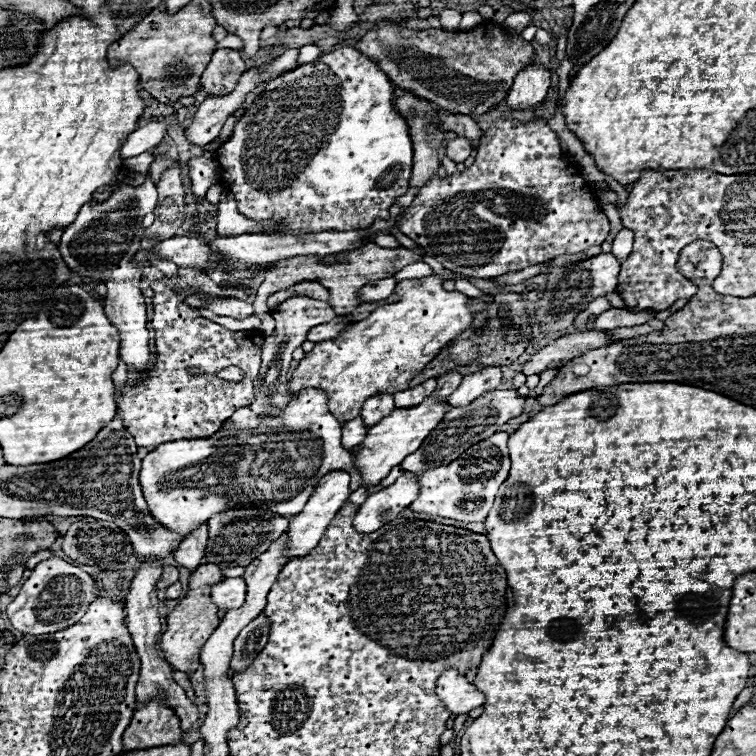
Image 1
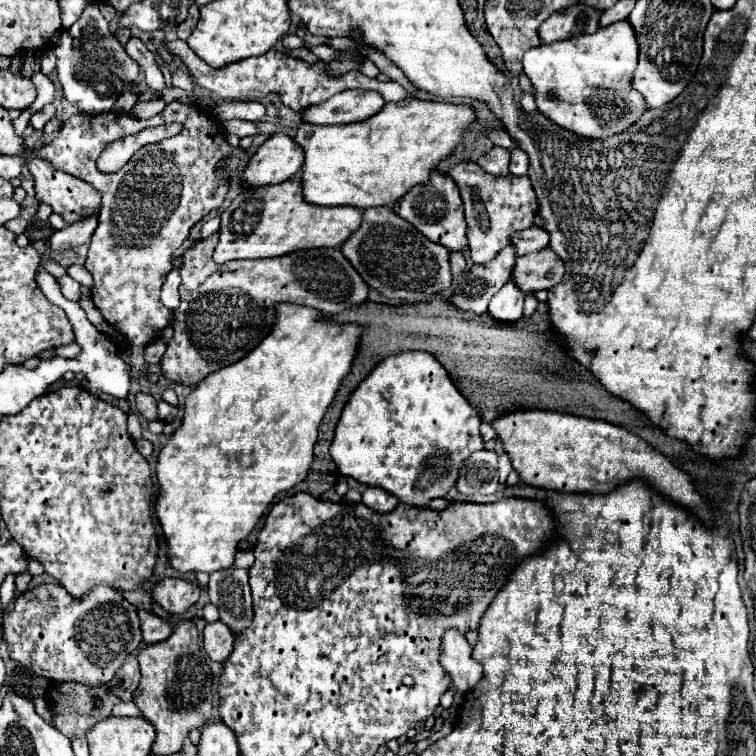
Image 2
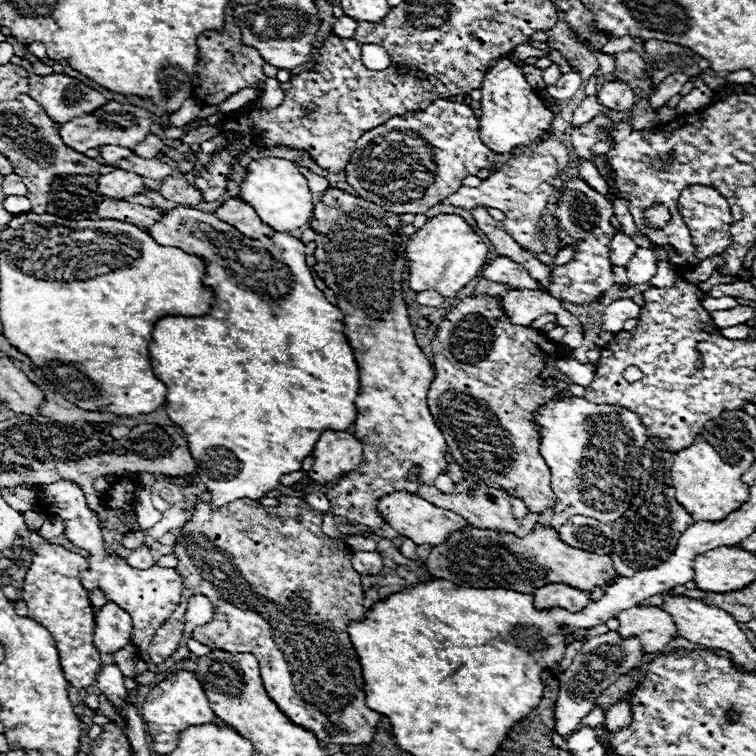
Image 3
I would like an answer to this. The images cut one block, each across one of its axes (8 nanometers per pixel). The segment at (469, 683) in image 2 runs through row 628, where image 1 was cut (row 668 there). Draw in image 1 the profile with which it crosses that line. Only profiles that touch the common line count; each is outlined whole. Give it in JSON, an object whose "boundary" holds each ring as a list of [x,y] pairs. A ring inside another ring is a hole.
{"boundary":[[[456,668],[440,674],[436,682],[436,694],[452,714],[468,714],[470,710],[484,704],[484,694]]]}

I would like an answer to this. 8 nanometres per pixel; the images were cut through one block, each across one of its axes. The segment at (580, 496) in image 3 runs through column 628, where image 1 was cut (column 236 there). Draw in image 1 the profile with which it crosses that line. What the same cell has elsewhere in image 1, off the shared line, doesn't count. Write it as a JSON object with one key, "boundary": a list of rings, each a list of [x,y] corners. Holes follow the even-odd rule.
{"boundary":[[[308,388],[298,396],[292,396],[290,406],[280,410],[276,416],[256,418],[248,408],[240,408],[212,438],[164,442],[156,450],[148,452],[140,470],[140,486],[148,510],[160,526],[182,536],[196,530],[196,526],[206,522],[212,514],[236,506],[256,506],[276,514],[294,516],[304,508],[312,490],[316,488],[316,482],[324,474],[332,470],[350,472],[352,452],[340,446],[340,428],[342,424],[328,414],[326,394],[316,388]]]}

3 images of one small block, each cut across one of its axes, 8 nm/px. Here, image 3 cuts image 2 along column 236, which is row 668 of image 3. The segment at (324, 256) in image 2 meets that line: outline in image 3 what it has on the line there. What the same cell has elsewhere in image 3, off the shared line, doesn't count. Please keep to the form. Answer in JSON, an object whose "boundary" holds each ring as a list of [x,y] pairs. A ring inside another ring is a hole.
{"boundary":[[[280,496],[278,498],[278,506],[262,506],[256,500],[246,500],[240,498],[236,502],[224,504],[220,508],[212,508],[212,504],[208,502],[196,502],[190,520],[184,524],[184,528],[180,530],[178,538],[176,538],[176,546],[174,546],[174,556],[178,558],[178,574],[184,578],[184,586],[182,586],[182,602],[186,602],[188,598],[192,598],[194,594],[204,594],[212,606],[214,606],[214,616],[208,624],[202,624],[198,628],[194,628],[192,638],[210,646],[210,648],[218,648],[218,650],[228,650],[228,652],[252,652],[258,658],[260,664],[260,672],[262,672],[262,684],[268,692],[268,696],[276,702],[276,706],[298,726],[302,726],[304,730],[310,730],[320,742],[326,744],[360,744],[360,742],[370,742],[374,728],[380,720],[380,714],[370,710],[366,706],[366,696],[364,696],[364,678],[362,678],[362,668],[356,656],[356,650],[352,648],[352,642],[346,634],[346,626],[352,620],[360,620],[364,618],[364,592],[362,592],[362,584],[360,584],[360,574],[352,568],[352,550],[344,544],[344,540],[340,538],[328,538],[322,532],[322,512],[310,508],[302,498],[296,496]]]}

